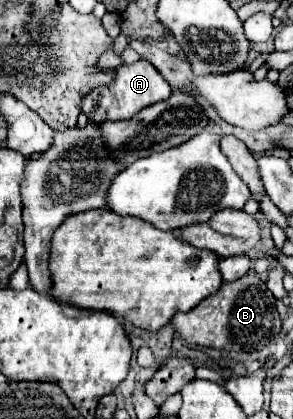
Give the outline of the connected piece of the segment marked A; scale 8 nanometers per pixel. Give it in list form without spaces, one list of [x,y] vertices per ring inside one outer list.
[[[138,60],[116,68],[114,84],[108,84],[90,92],[90,96],[86,96],[84,100],[84,112],[88,114],[90,122],[98,122],[98,124],[106,120],[126,120],[138,114],[142,108],[154,104],[156,100],[166,100],[166,98],[168,98],[168,82],[148,60]]]

